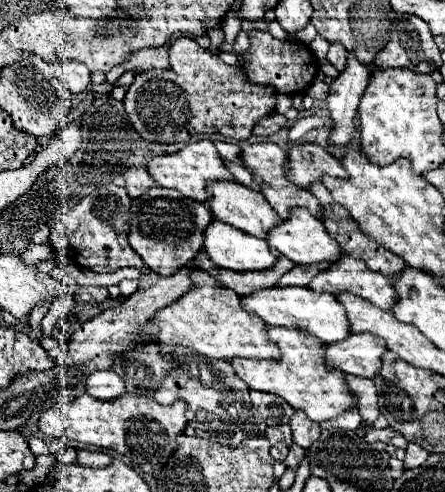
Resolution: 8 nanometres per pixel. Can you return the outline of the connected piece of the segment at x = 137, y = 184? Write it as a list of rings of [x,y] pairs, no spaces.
[[[126,167],[122,171],[122,177],[126,181],[126,191],[130,197],[140,197],[146,189],[156,185],[144,167]]]

